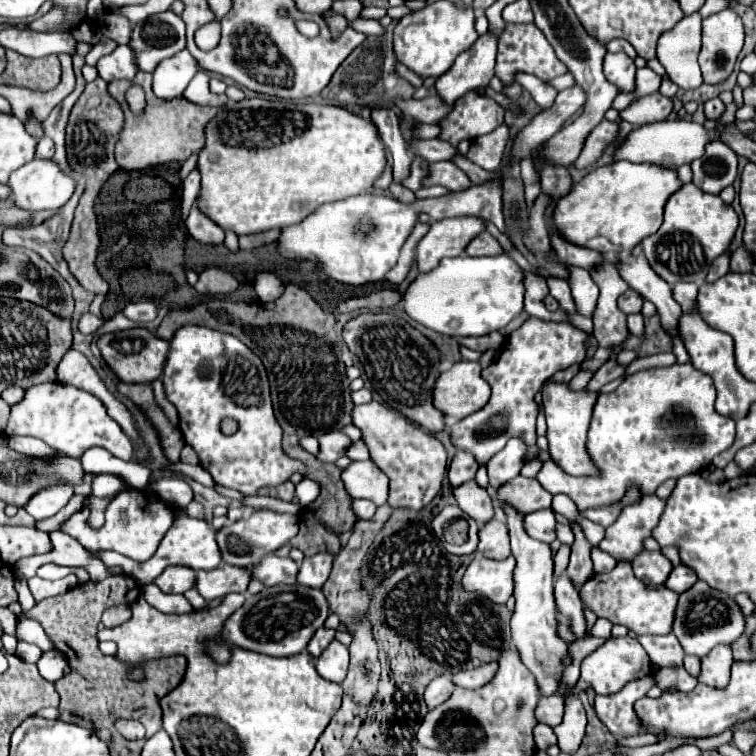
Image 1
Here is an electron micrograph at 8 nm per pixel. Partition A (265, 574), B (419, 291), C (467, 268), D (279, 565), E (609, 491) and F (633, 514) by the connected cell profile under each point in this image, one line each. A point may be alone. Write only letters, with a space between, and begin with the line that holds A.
A D
B C
E
F

